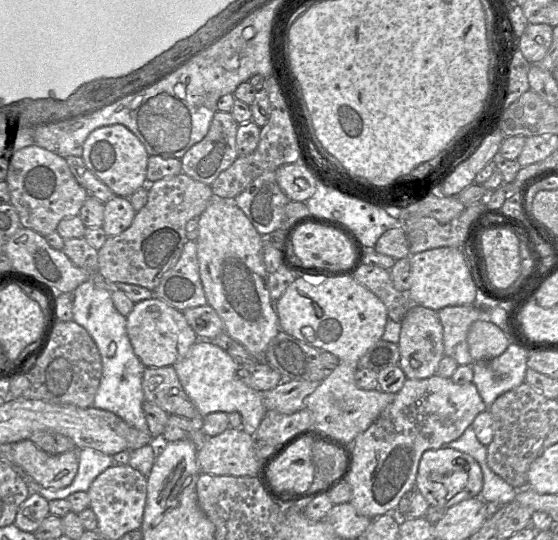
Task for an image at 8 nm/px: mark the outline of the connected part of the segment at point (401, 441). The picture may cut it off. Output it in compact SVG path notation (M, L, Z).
M433 375L425 379L406 379L402 388L395 394L394 400L382 411L379 417L372 423L372 425L364 432L355 437L352 443L352 466L350 473L347 477L347 482L351 487L350 503L355 508L356 512L360 515L366 516L370 519L375 519L381 515L387 514L392 517L395 516L395 509L400 502L400 499L407 492L412 491L416 487L416 477L419 467L419 462L422 454L427 450L437 450L442 448L446 443L458 439L464 431L471 426L475 417L488 410L481 396L479 395L476 386L473 382L465 384L456 384L451 378L443 378L438 375Z

